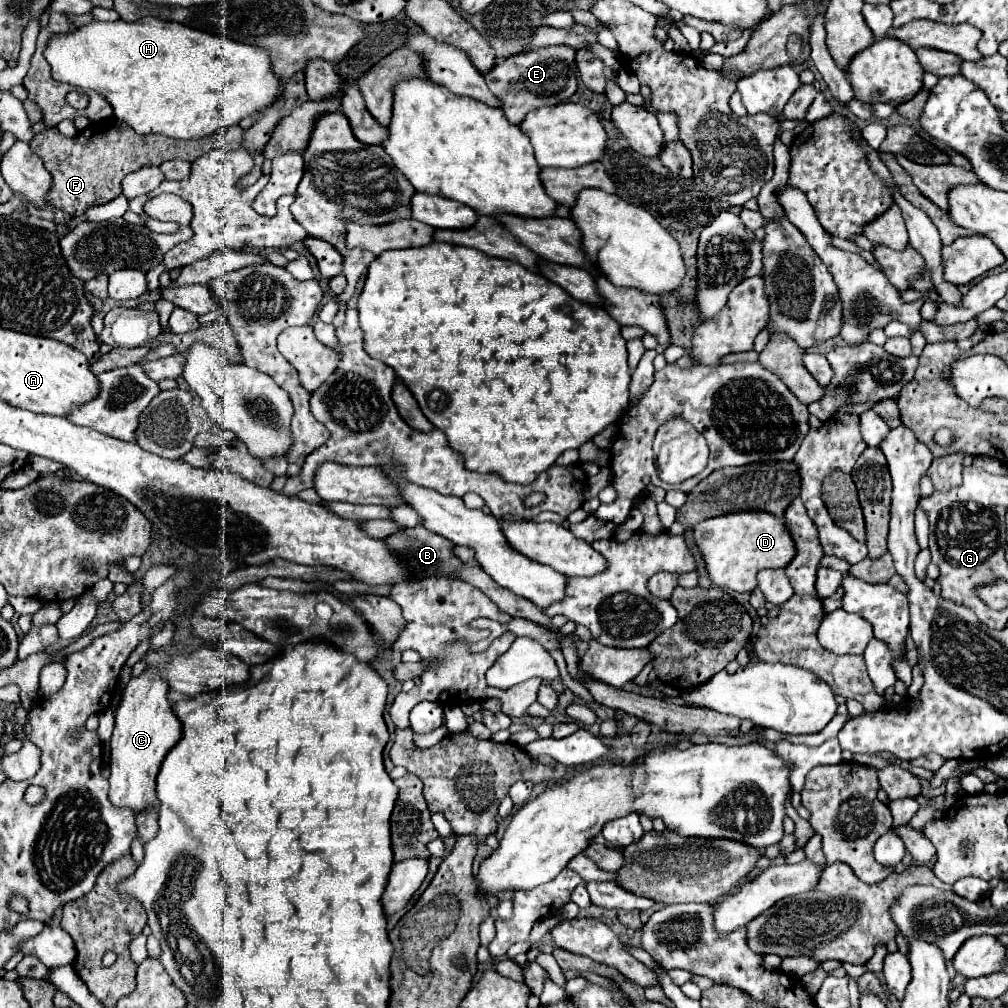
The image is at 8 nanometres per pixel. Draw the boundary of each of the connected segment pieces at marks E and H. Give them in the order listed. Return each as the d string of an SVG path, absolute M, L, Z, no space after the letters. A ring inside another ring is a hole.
M548 46L532 52L514 54L506 60L494 64L492 70L484 74L484 80L492 94L500 98L500 110L512 124L520 124L532 108L554 106L566 102L576 92L576 72L574 72L576 50L568 46Z
M146 16L142 20L136 22L124 22L124 20L116 20L116 22L90 22L86 26L78 26L70 32L64 34L52 34L52 38L48 40L48 46L44 50L44 56L48 60L48 64L52 66L52 78L58 82L66 82L72 84L76 88L82 90L94 90L100 96L104 96L110 106L114 108L114 116L122 122L126 122L128 126L132 126L136 130L136 134L164 134L168 138L178 138L178 140L190 140L190 138L200 138L200 136L208 136L220 128L228 128L238 124L242 118L246 116L254 116L256 112L260 112L262 108L266 108L268 104L272 104L276 100L276 90L280 86L280 80L272 74L270 68L270 58L268 52L264 48L258 46L250 46L250 44L238 44L232 42L224 36L212 36L194 28L188 28L184 24L178 22L166 22L166 20L158 20L154 16Z

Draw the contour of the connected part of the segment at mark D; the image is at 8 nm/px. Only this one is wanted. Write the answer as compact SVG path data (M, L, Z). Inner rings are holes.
M734 512L704 520L694 528L694 542L704 558L712 584L734 592L752 592L756 588L758 570L784 568L796 552L790 534L784 528L784 518L766 512Z

